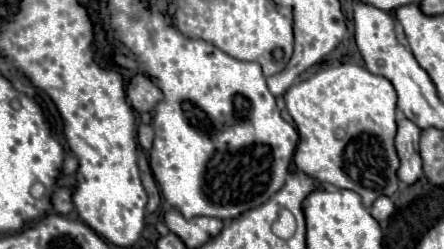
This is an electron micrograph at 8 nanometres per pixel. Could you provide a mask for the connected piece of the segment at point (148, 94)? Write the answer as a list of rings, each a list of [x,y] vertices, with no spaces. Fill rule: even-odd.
[[[138,73],[130,79],[128,83],[128,101],[130,105],[144,113],[144,111],[152,111],[154,105],[158,101],[162,101],[162,91],[158,89],[158,85],[154,85],[154,81],[150,81],[150,77],[146,77],[144,73]]]

